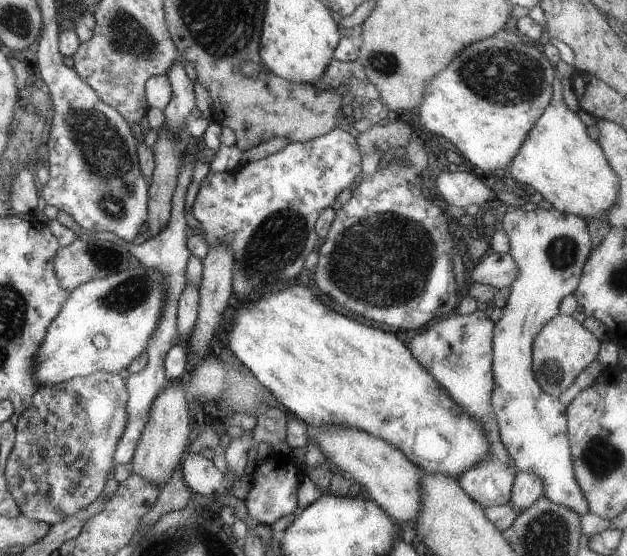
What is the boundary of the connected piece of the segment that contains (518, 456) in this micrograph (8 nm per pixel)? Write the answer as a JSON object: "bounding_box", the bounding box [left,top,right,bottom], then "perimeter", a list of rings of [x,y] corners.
{"bounding_box":[491,207,592,516],"perimeter":[[[519,207],[509,210],[509,212],[500,212],[499,224],[501,229],[508,235],[509,251],[507,252],[513,260],[515,267],[517,268],[516,278],[514,282],[509,286],[509,296],[507,296],[507,302],[505,306],[501,308],[501,318],[495,322],[492,329],[492,376],[494,381],[494,388],[491,392],[491,405],[492,412],[500,433],[500,442],[506,449],[508,456],[512,459],[514,466],[518,471],[530,471],[536,476],[541,478],[544,485],[543,496],[549,498],[552,502],[557,505],[569,508],[574,511],[577,515],[581,516],[588,512],[586,501],[583,499],[579,488],[576,486],[576,481],[572,470],[572,459],[570,456],[570,449],[568,444],[568,437],[566,434],[566,407],[558,402],[557,398],[551,397],[549,394],[543,393],[540,387],[535,383],[533,374],[531,371],[532,362],[532,341],[534,340],[535,334],[553,317],[558,314],[558,307],[560,301],[568,295],[573,294],[579,285],[580,278],[582,276],[582,269],[590,251],[592,250],[591,240],[589,238],[587,226],[585,220],[579,216],[574,216],[568,213],[563,213],[557,210],[541,210],[535,209],[531,212],[524,212]]]}

